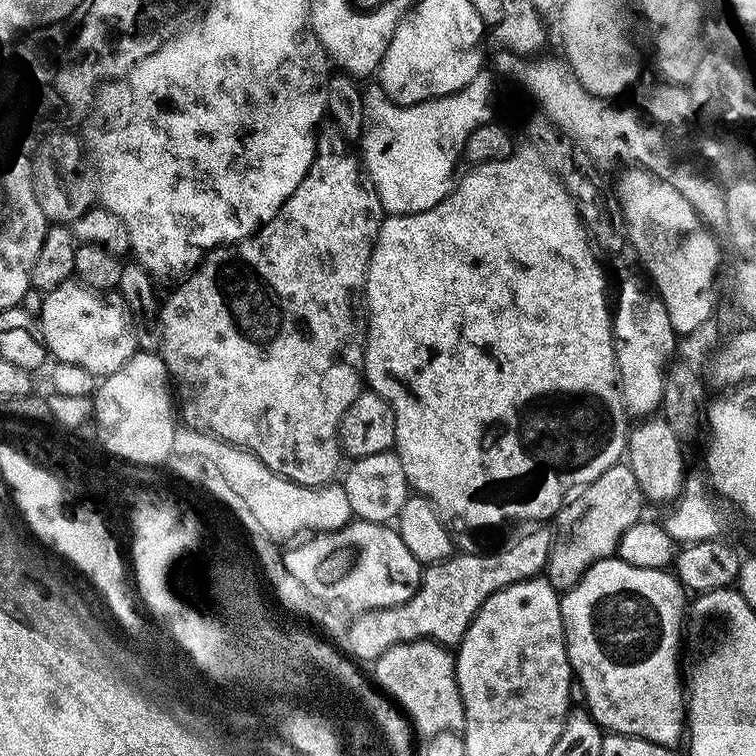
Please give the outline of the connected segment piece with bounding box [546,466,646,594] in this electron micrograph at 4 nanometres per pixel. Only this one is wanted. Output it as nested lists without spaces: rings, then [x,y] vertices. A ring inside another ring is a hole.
[[[628,466],[606,470],[598,482],[583,489],[560,513],[554,528],[554,543],[548,559],[546,578],[557,592],[563,594],[570,591],[578,586],[580,579],[595,564],[613,559],[623,536],[642,520],[644,508],[646,509],[646,501],[642,486]]]

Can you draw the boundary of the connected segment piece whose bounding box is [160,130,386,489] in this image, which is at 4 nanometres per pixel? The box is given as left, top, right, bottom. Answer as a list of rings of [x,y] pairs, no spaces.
[[[325,131],[319,137],[316,161],[314,166],[310,166],[310,174],[306,174],[302,186],[294,190],[290,202],[282,206],[279,214],[248,240],[242,240],[235,246],[215,248],[203,265],[181,283],[185,284],[169,300],[167,297],[163,301],[160,313],[160,325],[164,331],[162,364],[170,377],[170,384],[174,389],[175,399],[178,401],[178,412],[183,423],[193,433],[214,436],[220,441],[252,453],[274,474],[289,480],[290,483],[310,489],[323,488],[325,485],[331,485],[337,479],[341,471],[340,460],[342,461],[340,423],[344,421],[344,415],[348,413],[350,406],[354,406],[354,402],[361,396],[366,380],[359,367],[304,368],[304,360],[311,358],[316,344],[320,347],[322,355],[336,356],[344,348],[340,340],[346,339],[347,336],[353,336],[354,339],[360,341],[365,339],[368,271],[372,261],[372,252],[376,248],[376,239],[380,237],[380,231],[386,219],[382,198],[378,198],[378,190],[373,186],[372,178],[368,175],[357,149],[339,131],[327,132]]]

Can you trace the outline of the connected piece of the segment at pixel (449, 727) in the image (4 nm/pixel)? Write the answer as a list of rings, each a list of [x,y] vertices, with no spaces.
[[[430,640],[396,644],[386,659],[375,661],[374,668],[375,683],[403,709],[421,737],[459,733],[463,729],[464,707],[456,682],[456,657],[445,645],[433,644]]]

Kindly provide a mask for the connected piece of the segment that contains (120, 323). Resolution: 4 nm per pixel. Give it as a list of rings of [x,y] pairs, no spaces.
[[[69,282],[47,293],[43,299],[44,309],[38,312],[38,324],[53,361],[82,366],[82,370],[90,370],[90,374],[98,378],[107,378],[123,372],[127,364],[137,359],[136,326],[132,323],[132,312],[119,291]]]

